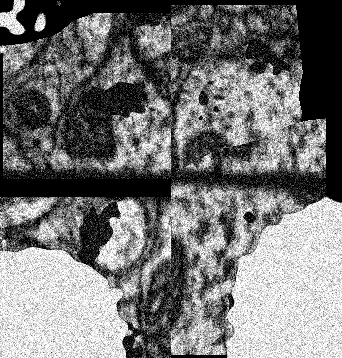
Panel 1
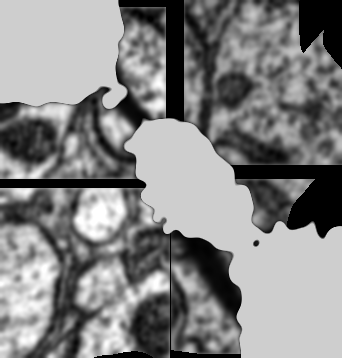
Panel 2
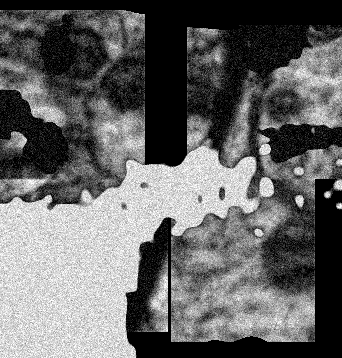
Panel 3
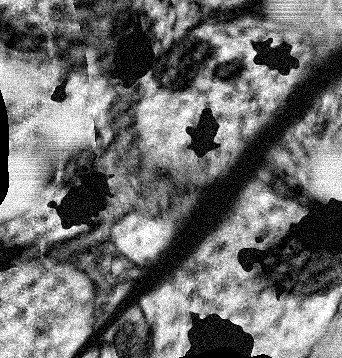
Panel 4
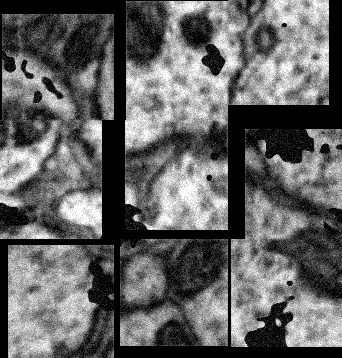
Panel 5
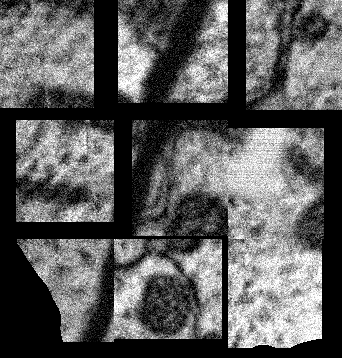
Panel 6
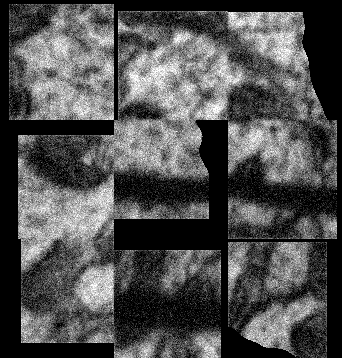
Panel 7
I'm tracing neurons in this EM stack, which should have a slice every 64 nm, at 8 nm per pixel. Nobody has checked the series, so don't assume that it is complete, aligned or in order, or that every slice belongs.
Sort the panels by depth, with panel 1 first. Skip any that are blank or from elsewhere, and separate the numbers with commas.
1, 2, 3, 6, 4, 7, 5

